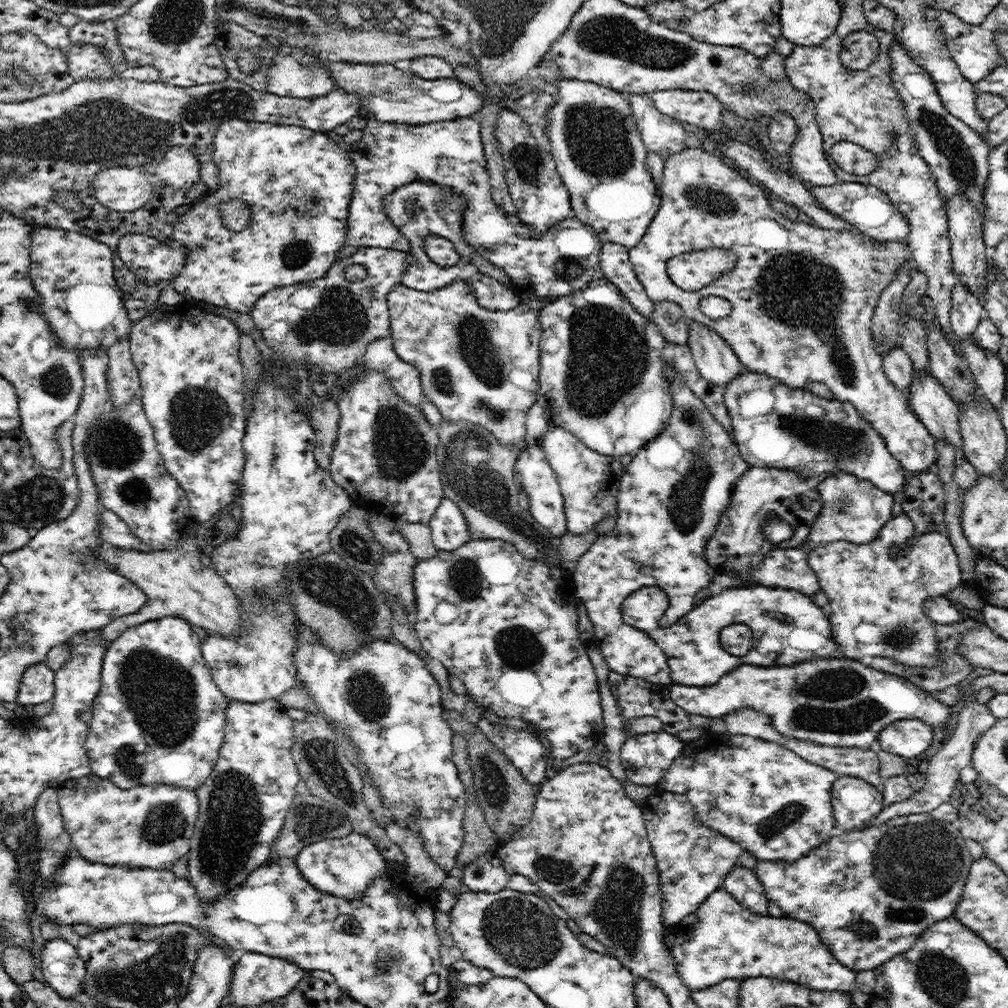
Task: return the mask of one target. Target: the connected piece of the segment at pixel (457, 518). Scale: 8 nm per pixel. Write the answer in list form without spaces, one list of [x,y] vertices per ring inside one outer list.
[[[446,496],[432,515],[429,527],[438,551],[453,551],[472,540],[460,507]]]

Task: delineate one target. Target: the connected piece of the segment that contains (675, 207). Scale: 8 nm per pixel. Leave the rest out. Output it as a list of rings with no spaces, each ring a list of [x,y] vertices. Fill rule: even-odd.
[[[709,146],[688,147],[667,158],[658,189],[660,206],[645,235],[634,248],[629,248],[630,262],[648,297],[655,304],[661,301],[677,303],[689,321],[714,328],[748,371],[772,376],[790,388],[802,388],[808,382],[827,384],[833,398],[855,406],[905,470],[919,473],[936,469],[936,439],[910,410],[907,403],[909,391],[898,390],[887,379],[883,357],[878,355],[872,336],[872,318],[880,296],[893,284],[898,268],[910,259],[907,243],[877,241],[858,229],[838,231],[791,221],[772,209],[771,196],[763,186],[752,183],[751,178],[742,177],[720,160]],[[709,247],[734,250],[736,266],[700,290],[689,292],[677,288],[666,273],[666,261],[683,252]],[[708,296],[728,300],[732,306],[729,317],[717,320],[706,317],[701,312],[701,301]]]

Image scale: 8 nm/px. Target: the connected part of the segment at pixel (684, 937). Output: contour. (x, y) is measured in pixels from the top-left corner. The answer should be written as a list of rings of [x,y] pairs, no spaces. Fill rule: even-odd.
[[[719,888],[711,892],[708,898],[698,906],[698,910],[685,916],[678,924],[673,925],[672,936],[674,945],[671,954],[675,960],[675,967],[682,982],[691,990],[703,989],[718,984],[724,979],[743,979],[748,977],[777,978],[789,980],[794,984],[801,984],[814,990],[837,990],[852,994],[858,990],[857,972],[834,958],[830,949],[822,942],[818,931],[810,924],[787,917],[760,915],[743,908],[728,891]]]

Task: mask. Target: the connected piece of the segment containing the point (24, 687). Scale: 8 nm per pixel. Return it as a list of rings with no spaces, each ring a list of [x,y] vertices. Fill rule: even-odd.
[[[38,661],[22,673],[18,684],[17,703],[33,706],[46,703],[54,696],[55,672],[46,664]]]

